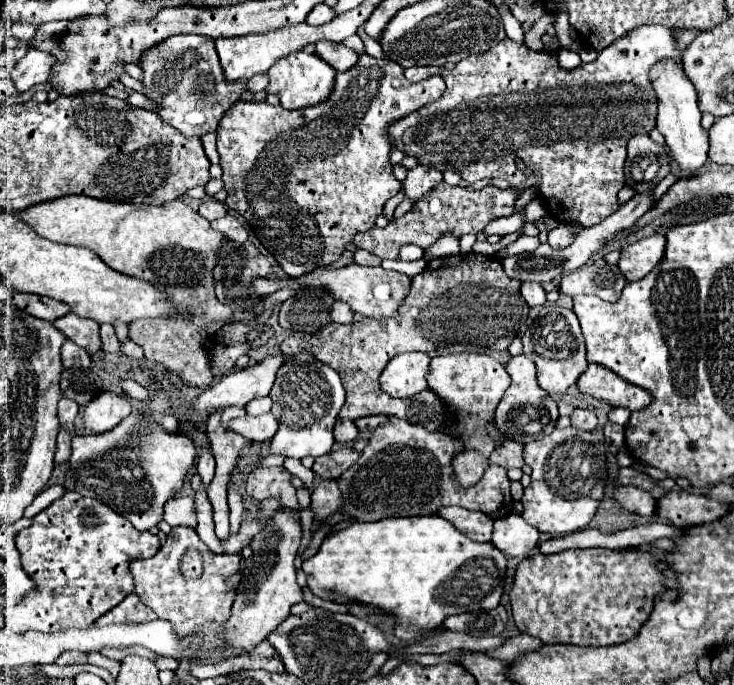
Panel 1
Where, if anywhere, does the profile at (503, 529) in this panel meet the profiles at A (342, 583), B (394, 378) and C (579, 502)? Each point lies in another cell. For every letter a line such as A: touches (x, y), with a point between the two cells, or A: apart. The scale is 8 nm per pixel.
A: touches (498, 548)
B: apart
C: touches (529, 523)

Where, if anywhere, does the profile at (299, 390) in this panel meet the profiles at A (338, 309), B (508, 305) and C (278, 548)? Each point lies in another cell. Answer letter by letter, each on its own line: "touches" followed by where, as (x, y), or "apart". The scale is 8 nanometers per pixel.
A: apart
B: touches (339, 378)
C: apart

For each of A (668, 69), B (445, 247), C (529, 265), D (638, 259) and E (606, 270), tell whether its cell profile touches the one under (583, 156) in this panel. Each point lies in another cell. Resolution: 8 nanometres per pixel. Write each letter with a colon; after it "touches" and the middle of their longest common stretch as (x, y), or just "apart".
A: touches (653, 85)
B: apart
C: touches (603, 219)
D: apart
E: apart

